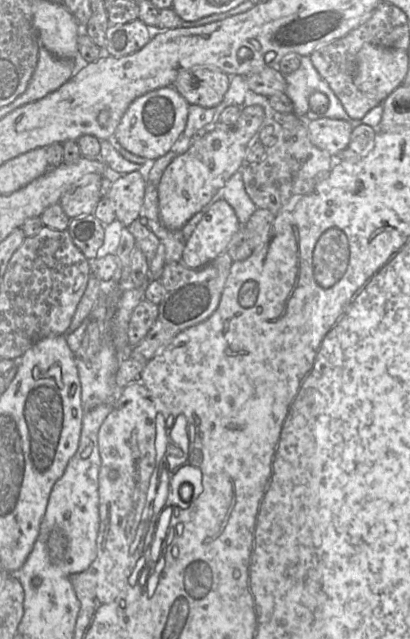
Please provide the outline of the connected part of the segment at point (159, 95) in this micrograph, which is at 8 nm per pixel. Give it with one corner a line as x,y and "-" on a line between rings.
166,86
136,98
123,114
113,139
134,155
156,160
168,153
183,135
188,119
189,104
173,86

